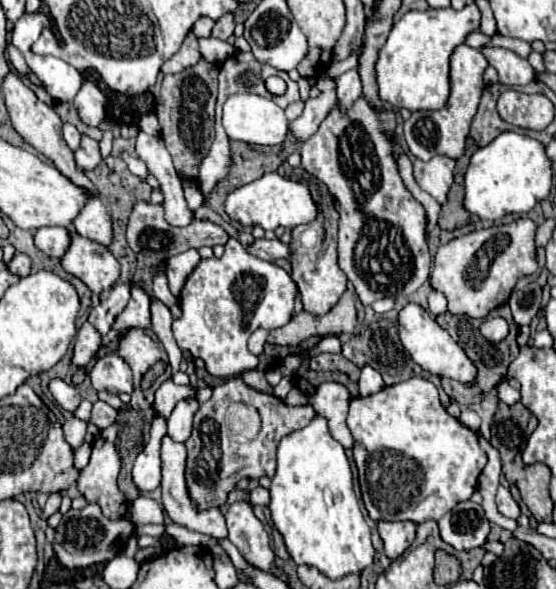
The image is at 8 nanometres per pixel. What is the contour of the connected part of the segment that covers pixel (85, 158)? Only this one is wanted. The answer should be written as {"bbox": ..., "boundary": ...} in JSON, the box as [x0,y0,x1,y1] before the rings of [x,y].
{"bbox":[75,135,101,171],"boundary":[[[83,135],[79,149],[75,151],[75,161],[83,171],[95,171],[101,163],[99,155],[99,143],[87,135]]]}

